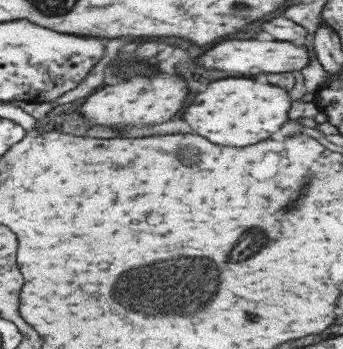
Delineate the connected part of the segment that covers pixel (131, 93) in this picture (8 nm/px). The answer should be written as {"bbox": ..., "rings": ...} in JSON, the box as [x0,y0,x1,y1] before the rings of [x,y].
{"bbox":[78,74,189,126],"rings":[[[157,74],[151,78],[135,76],[133,80],[123,80],[117,85],[106,85],[100,91],[89,94],[78,111],[99,126],[149,126],[169,122],[181,108],[185,108],[185,98],[189,94],[187,82],[179,76]]]}

